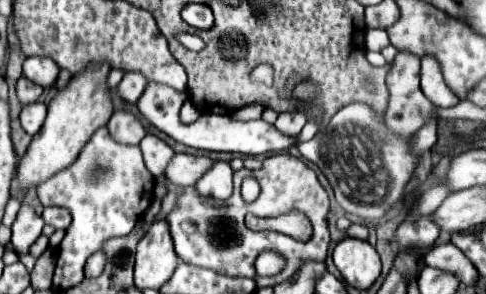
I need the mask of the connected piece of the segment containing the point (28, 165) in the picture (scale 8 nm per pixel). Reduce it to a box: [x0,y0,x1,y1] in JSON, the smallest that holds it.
[17,67,113,195]

